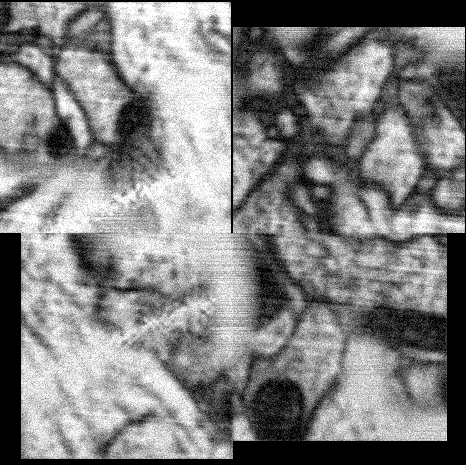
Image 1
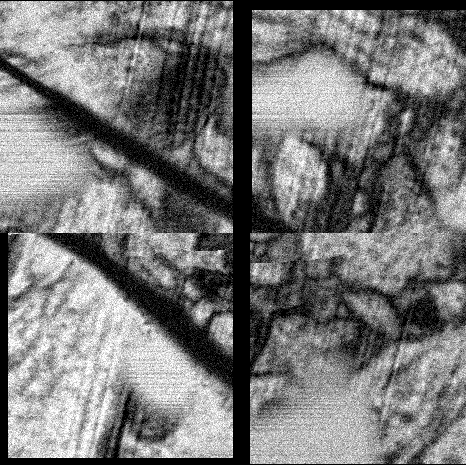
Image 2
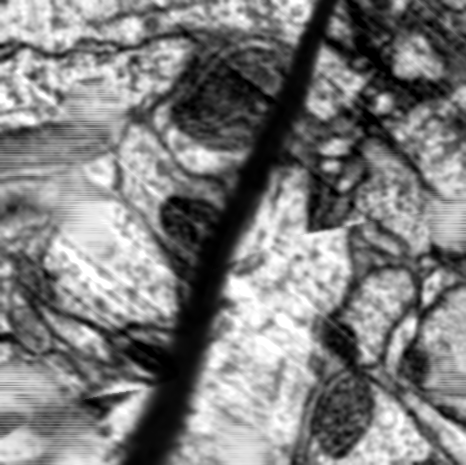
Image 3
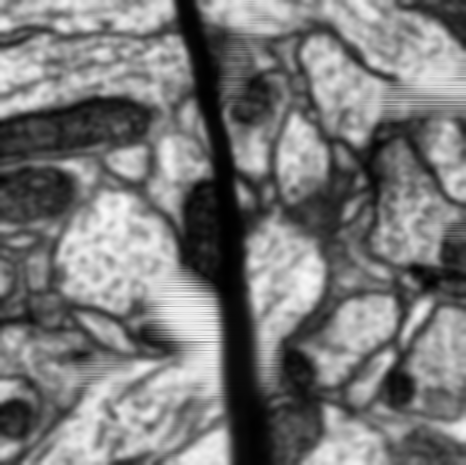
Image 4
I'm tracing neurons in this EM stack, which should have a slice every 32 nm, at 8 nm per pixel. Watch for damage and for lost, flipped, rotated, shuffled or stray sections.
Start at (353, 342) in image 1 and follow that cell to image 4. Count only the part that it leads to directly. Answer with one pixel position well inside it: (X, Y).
(131, 164)

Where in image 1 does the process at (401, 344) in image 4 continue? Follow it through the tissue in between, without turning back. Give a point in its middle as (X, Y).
(30, 54)

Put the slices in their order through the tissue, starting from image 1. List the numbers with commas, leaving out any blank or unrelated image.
1, 3, 2, 4

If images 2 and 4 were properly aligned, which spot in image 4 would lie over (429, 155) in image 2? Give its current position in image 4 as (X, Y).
(429, 138)

